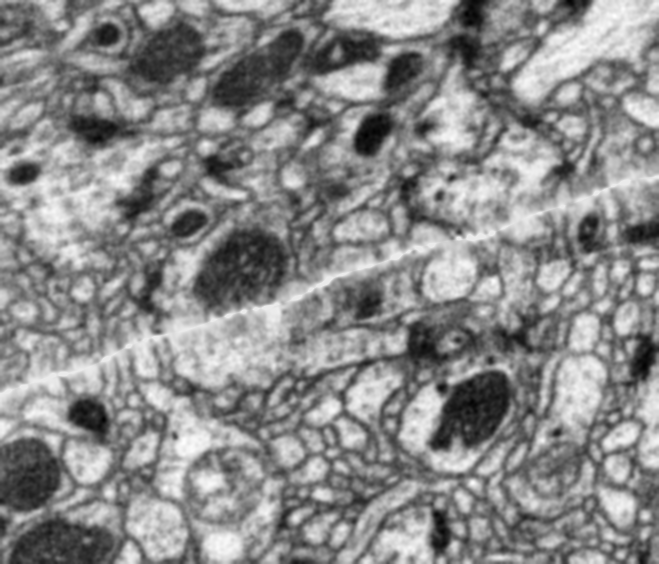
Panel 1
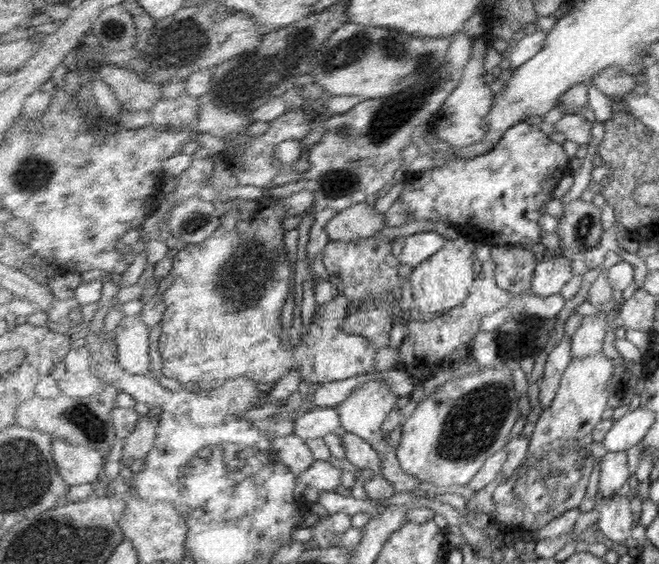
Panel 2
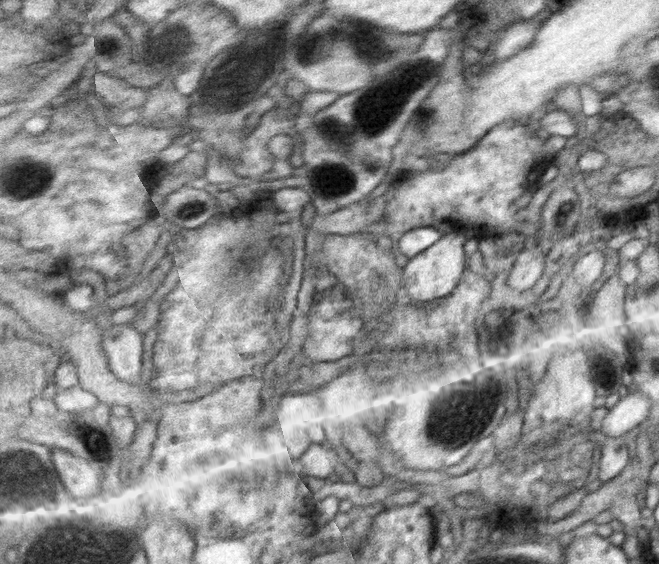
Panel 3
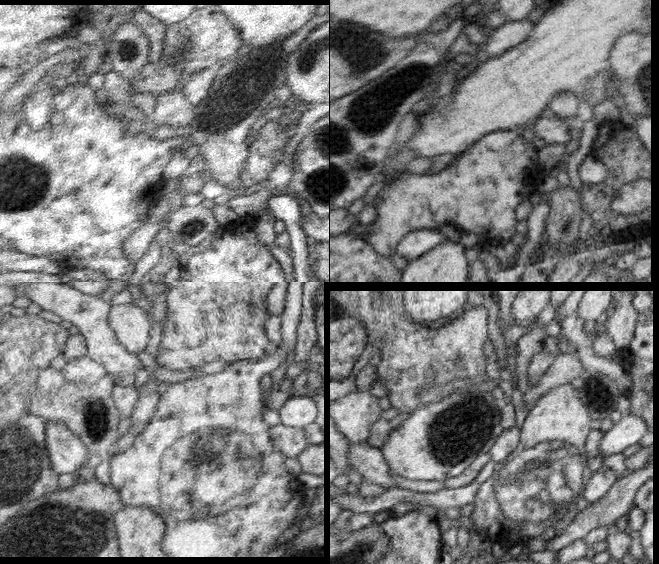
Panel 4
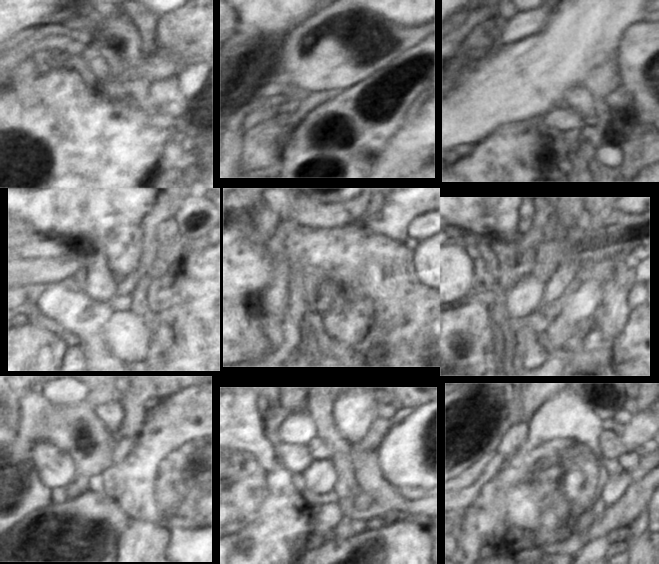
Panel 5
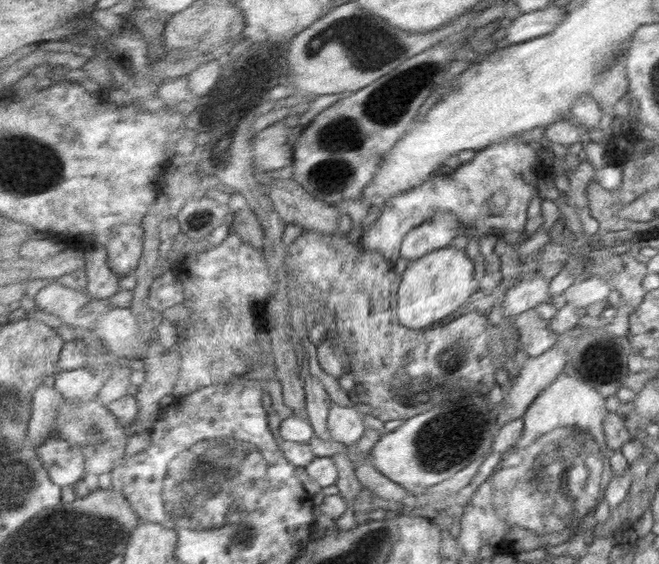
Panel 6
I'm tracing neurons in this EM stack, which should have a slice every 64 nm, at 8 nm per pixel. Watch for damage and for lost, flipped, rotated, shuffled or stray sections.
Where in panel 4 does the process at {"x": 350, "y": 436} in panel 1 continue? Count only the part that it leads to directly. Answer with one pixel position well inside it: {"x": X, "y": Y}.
{"x": 369, "y": 460}

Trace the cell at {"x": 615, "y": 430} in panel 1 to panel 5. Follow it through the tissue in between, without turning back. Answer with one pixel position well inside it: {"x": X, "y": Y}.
{"x": 645, "y": 426}

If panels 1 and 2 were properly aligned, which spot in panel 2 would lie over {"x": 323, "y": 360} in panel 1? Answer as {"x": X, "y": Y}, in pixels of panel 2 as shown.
{"x": 321, "y": 371}

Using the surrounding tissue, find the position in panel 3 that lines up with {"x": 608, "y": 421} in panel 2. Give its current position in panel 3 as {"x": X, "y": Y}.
{"x": 600, "y": 409}

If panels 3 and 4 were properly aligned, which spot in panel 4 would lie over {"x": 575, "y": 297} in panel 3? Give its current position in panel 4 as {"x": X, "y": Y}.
{"x": 585, "y": 324}

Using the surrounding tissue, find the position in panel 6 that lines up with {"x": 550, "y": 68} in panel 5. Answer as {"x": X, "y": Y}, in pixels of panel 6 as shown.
{"x": 556, "y": 71}

